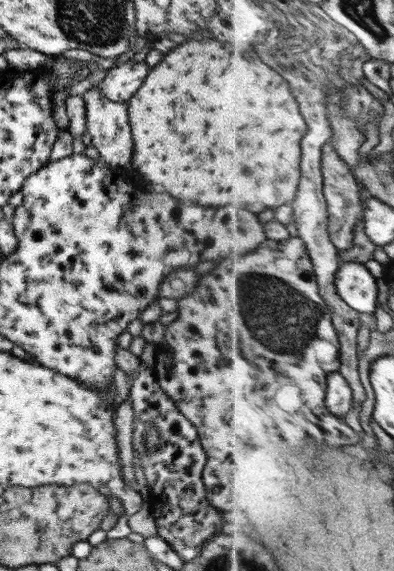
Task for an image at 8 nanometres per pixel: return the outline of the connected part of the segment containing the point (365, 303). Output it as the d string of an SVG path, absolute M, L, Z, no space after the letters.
M343 263L336 273L340 298L366 319L378 308L378 284L364 263Z

